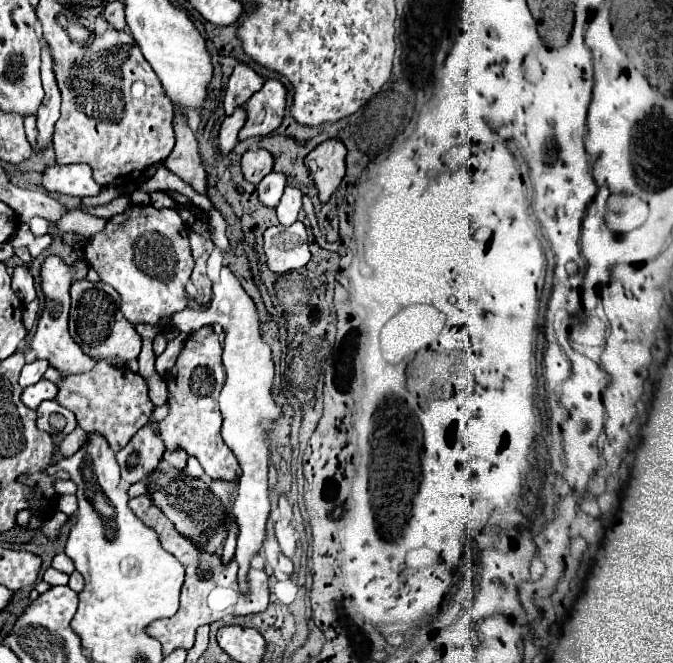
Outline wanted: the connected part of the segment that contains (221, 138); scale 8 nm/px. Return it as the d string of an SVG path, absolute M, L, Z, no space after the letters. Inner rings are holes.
M238 107L230 117L226 117L220 125L220 133L218 133L218 151L220 153L230 153L234 149L234 145L238 143L238 131L242 129L246 121L246 111L242 107Z

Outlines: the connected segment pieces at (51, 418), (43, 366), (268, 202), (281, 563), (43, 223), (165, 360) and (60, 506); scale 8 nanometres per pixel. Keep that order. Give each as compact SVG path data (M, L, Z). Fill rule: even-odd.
M44 401L38 407L38 429L54 435L54 433L70 433L76 427L76 417L72 411L60 407L56 401Z
M42 359L24 365L24 367L22 367L22 373L20 373L20 387L26 389L26 387L38 383L38 381L42 379L42 375L44 375L46 369L48 369L48 363L42 361Z
M268 173L258 183L258 201L264 207L276 207L284 189L286 189L286 177L282 173Z
M278 555L278 565L274 567L274 577L278 579L278 581L284 581L284 579L288 579L290 575L292 575L292 571L294 571L294 567L292 567L292 561L286 557L286 555Z
M34 217L29 222L32 233L36 236L42 236L48 233L49 222L42 217Z
M179 333L176 338L168 342L165 351L157 357L155 368L160 375L164 376L170 372L170 369L174 366L180 351L182 351L184 347L187 337L188 334Z
M74 494L74 495L60 496L56 503L56 509L62 511L67 516L76 514L78 510L76 495Z

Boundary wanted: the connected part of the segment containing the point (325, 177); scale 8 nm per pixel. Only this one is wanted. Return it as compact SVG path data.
M336 139L320 143L314 151L306 155L304 163L310 169L312 183L318 189L320 203L326 203L342 183L342 177L346 173L344 159L346 159L346 147L342 141Z

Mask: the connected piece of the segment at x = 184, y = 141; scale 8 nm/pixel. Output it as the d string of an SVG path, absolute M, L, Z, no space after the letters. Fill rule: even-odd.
M174 107L174 111L176 111L174 115L176 145L164 163L172 173L176 173L190 187L194 187L198 193L204 195L206 193L206 171L204 171L204 165L198 153L198 141L186 123L184 111L178 107Z

